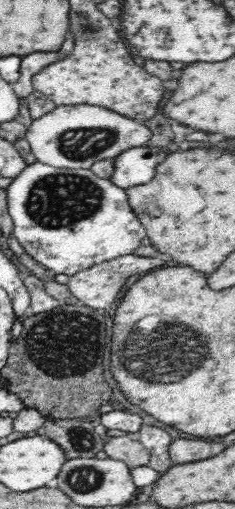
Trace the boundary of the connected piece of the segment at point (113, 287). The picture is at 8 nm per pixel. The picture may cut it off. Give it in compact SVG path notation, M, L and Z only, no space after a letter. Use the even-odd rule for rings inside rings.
M136 254L123 255L71 275L67 286L79 303L86 307L108 309L108 307L114 305L114 301L116 301L118 293L122 291L128 277L142 275L142 273L150 272L155 268L162 268L166 265L167 259L167 257L138 257Z

